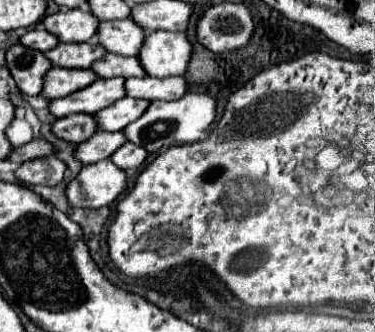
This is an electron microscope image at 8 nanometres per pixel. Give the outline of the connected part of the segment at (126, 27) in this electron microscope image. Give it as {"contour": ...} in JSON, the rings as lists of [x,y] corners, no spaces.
{"contour":[[[131,16],[99,24],[99,44],[105,46],[107,52],[121,56],[137,56],[145,42],[145,36],[145,30]]]}

